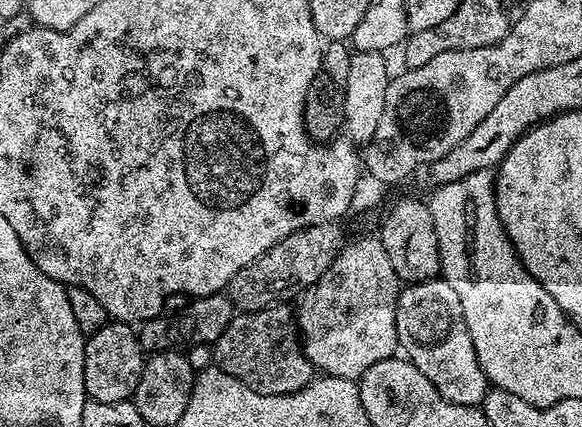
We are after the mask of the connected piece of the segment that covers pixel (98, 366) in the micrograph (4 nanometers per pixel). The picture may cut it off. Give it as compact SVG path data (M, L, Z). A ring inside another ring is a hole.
M110 321L84 341L84 393L94 401L129 401L138 389L138 377L142 377L146 352L140 348L137 332L127 323Z

